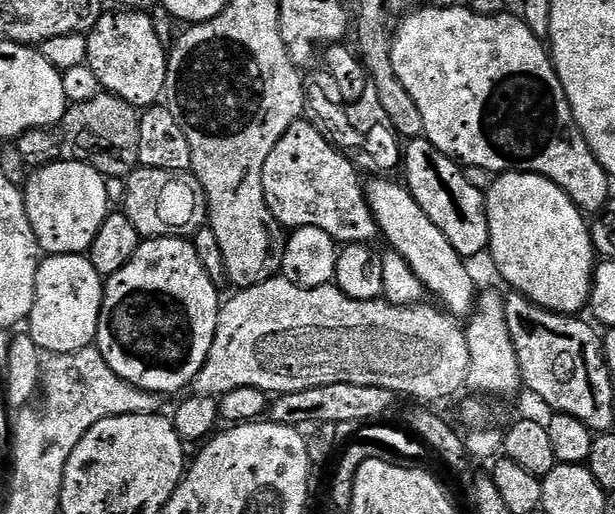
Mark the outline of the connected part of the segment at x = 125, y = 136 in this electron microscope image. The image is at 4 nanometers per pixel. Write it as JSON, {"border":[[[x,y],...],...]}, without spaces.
{"border":[[[105,92],[98,94],[90,101],[73,103],[60,123],[65,145],[72,150],[71,154],[77,161],[88,163],[90,166],[96,168],[98,172],[106,176],[107,179],[119,180],[129,177],[133,170],[139,167],[139,120],[140,116],[137,109],[128,104],[124,99],[116,97],[114,94],[107,94]]]}

